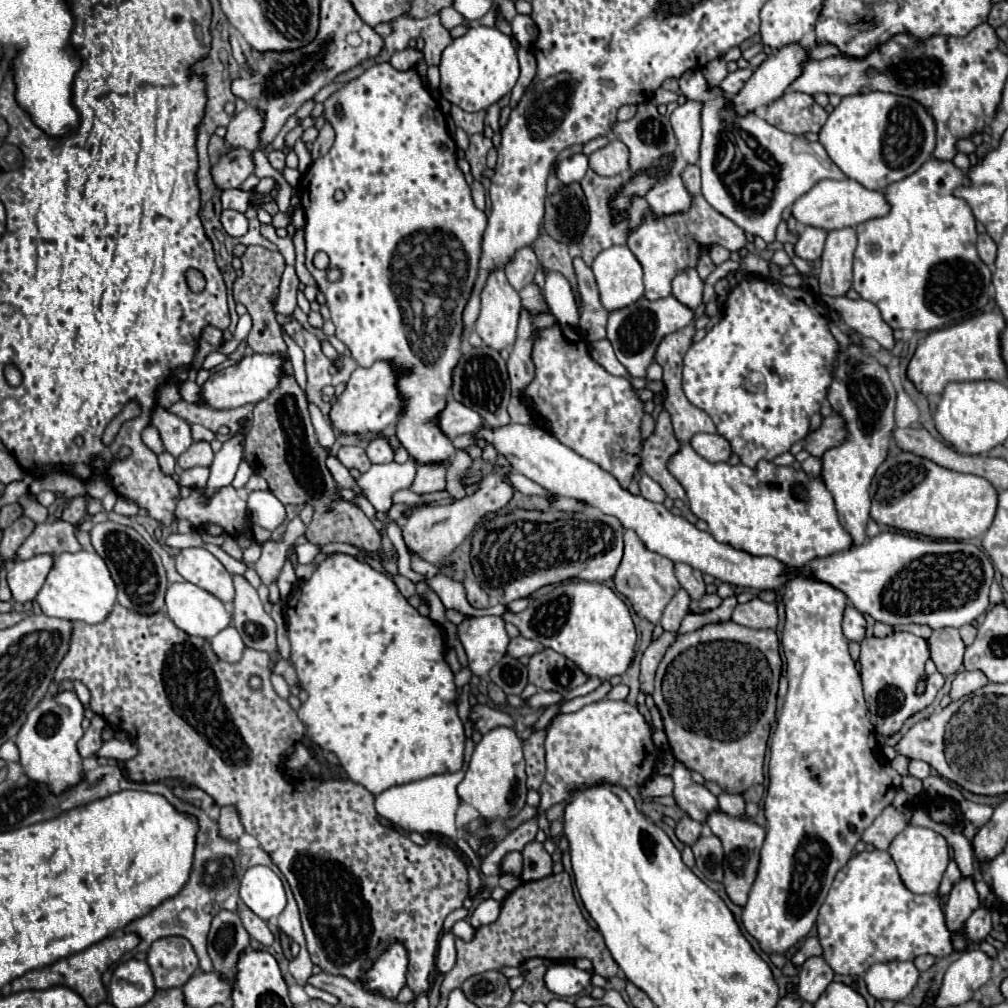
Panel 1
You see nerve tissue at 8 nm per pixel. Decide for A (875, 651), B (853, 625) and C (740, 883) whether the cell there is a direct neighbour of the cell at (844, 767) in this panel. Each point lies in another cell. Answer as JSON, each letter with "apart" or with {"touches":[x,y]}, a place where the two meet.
{"A":{"touches":[864,698]},"B":{"touches":[841,624]},"C":{"touches":[757,868]}}

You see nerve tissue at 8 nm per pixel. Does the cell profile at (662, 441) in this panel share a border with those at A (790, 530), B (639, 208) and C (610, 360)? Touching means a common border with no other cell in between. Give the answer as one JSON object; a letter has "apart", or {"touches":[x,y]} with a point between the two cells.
{"A":{"touches":[674,476]},"B":"apart","C":"apart"}

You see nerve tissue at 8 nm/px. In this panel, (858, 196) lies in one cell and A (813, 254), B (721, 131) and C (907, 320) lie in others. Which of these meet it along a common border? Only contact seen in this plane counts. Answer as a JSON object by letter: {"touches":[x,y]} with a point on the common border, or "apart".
{"A":{"touches":[815,226]},"B":{"touches":[815,184]},"C":{"touches":[881,216]}}

